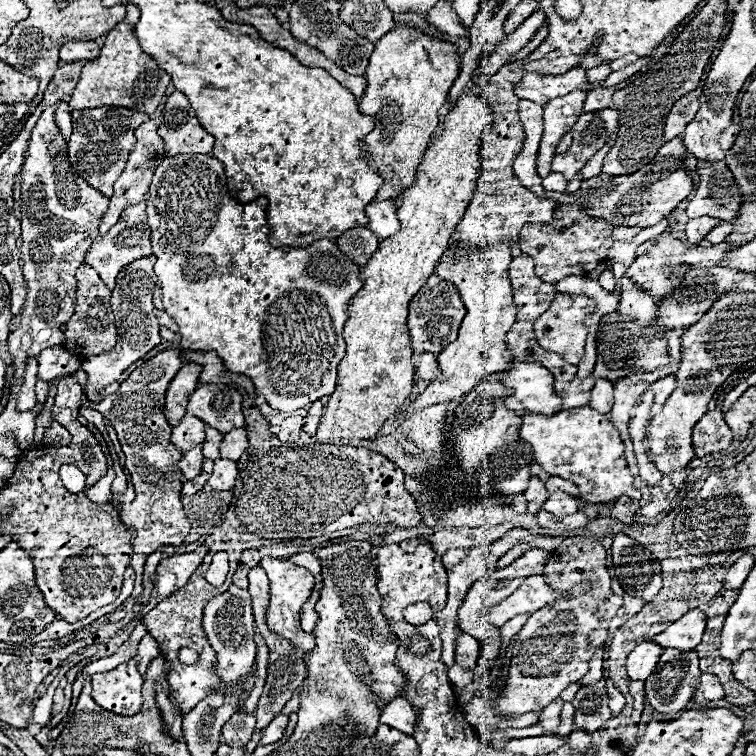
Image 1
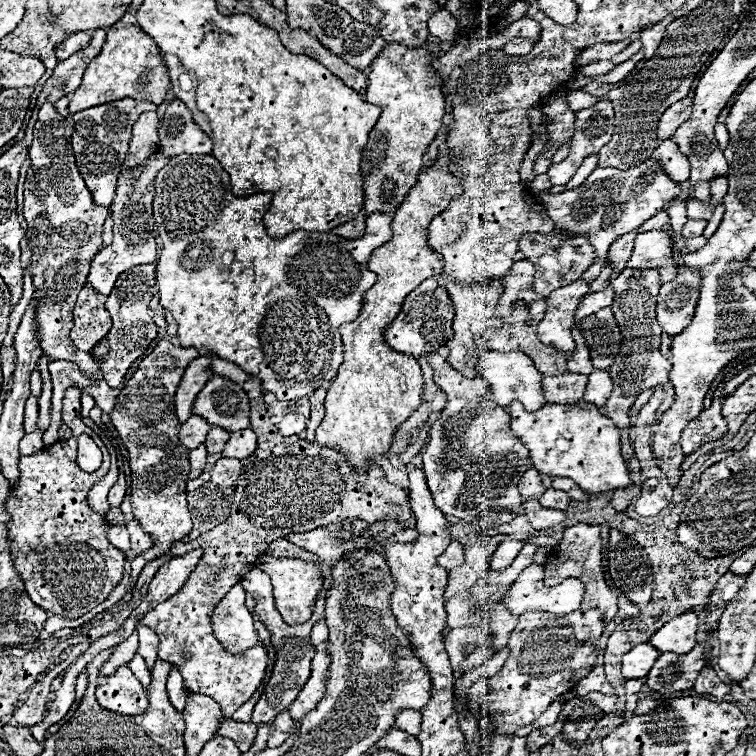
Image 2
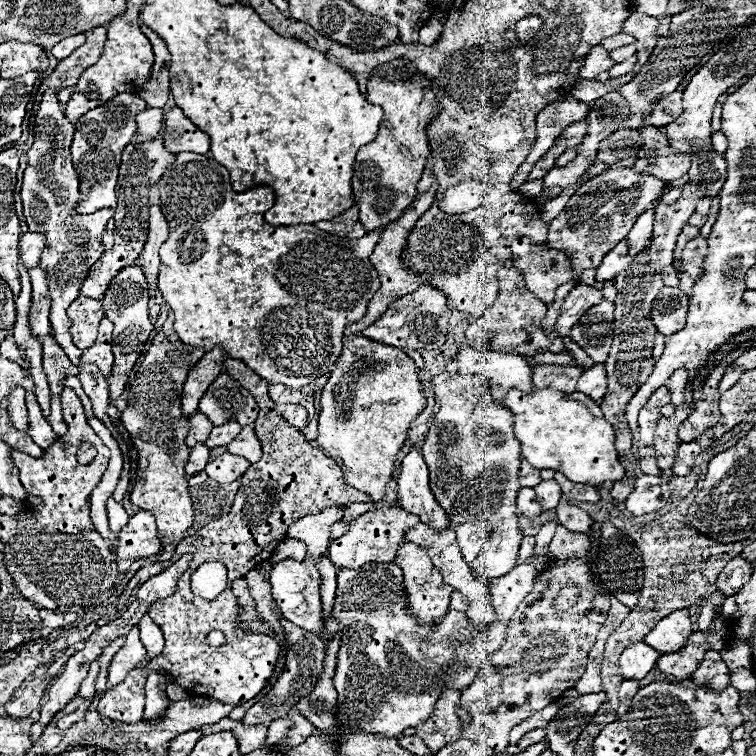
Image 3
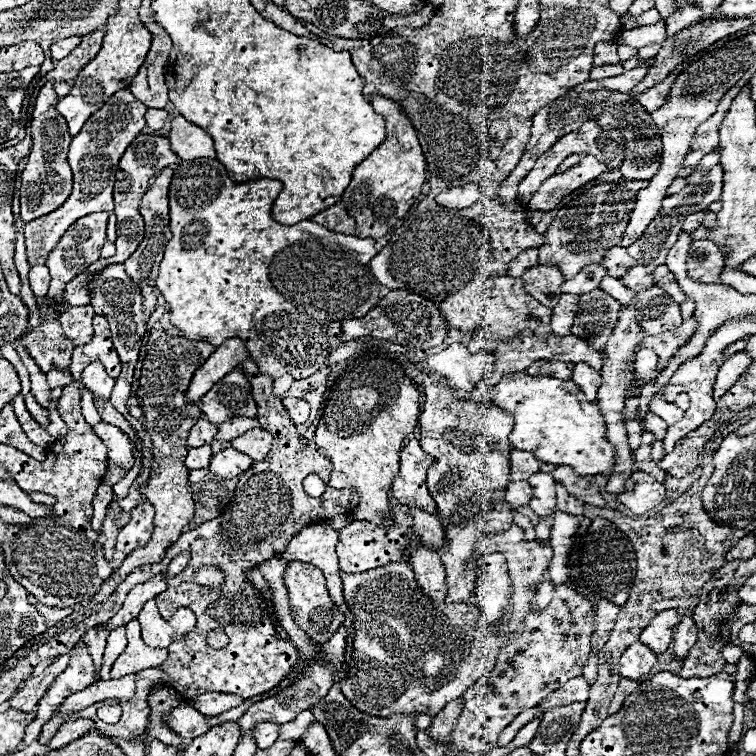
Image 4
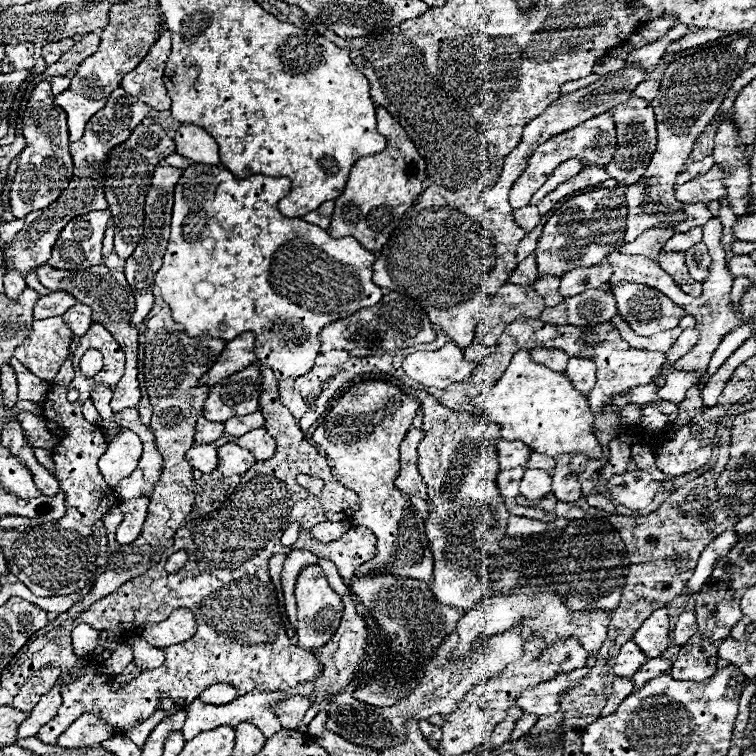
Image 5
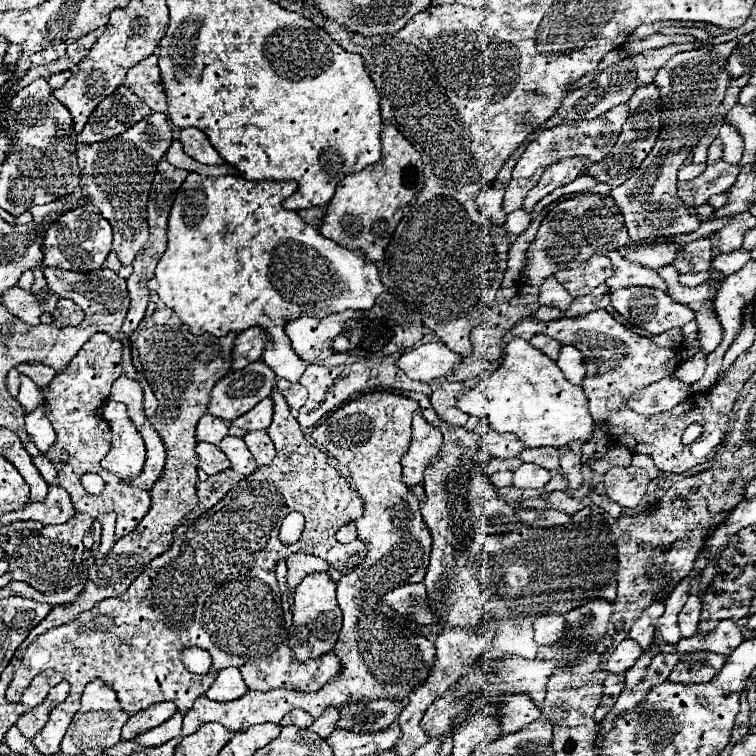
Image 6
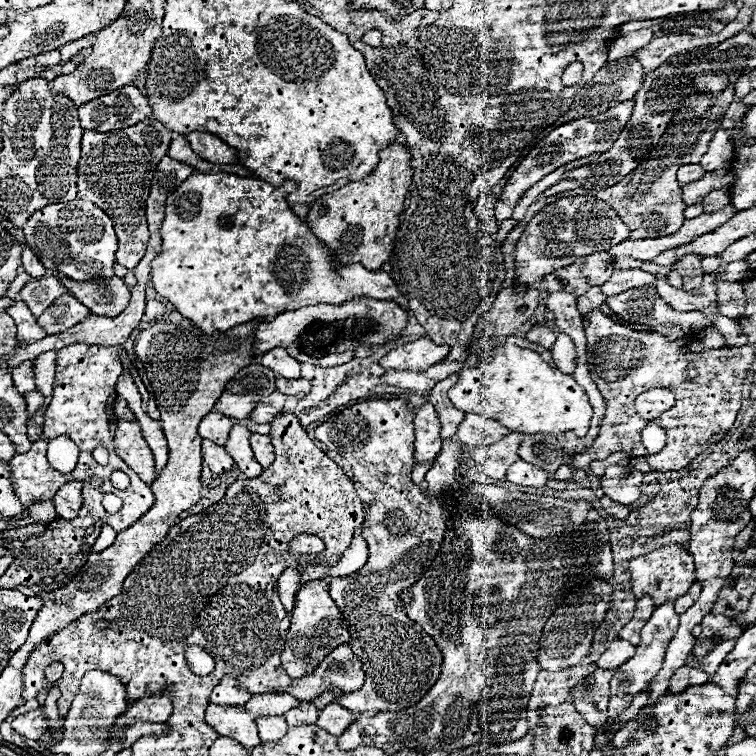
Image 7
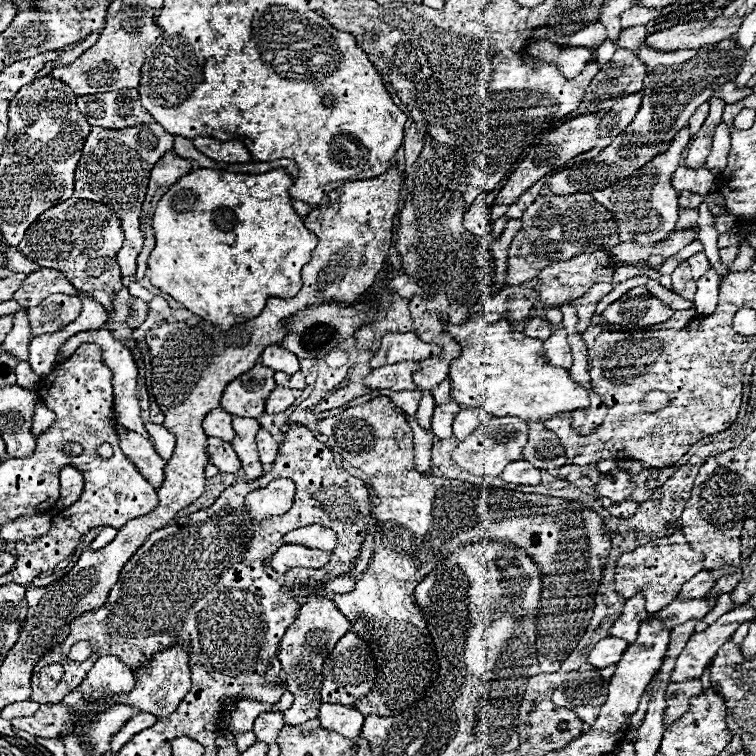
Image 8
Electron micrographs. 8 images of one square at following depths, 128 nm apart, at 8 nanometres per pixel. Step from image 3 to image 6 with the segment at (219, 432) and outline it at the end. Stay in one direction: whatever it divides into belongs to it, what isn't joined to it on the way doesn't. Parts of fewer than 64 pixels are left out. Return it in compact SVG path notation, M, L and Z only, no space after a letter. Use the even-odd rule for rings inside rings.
M264 398L250 412L236 418L232 424L238 428L244 428L244 430L266 430L270 426L272 414L274 414L274 402L272 402L272 398Z

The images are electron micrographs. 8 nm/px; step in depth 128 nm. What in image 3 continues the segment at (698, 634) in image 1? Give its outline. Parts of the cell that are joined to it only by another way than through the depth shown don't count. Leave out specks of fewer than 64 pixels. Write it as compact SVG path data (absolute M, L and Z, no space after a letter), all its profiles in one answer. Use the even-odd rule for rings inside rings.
M674 610L666 618L662 618L650 634L646 634L644 642L658 650L660 654L666 652L676 652L684 646L688 634L690 634L692 622L688 610Z

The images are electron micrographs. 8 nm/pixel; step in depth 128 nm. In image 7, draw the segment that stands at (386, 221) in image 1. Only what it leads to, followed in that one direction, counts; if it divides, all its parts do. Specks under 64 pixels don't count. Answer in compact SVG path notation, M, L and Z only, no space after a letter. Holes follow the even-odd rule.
M196 172L192 176L188 176L180 188L168 196L166 200L166 216L164 216L164 222L160 226L160 236L162 236L162 252L152 260L152 284L156 288L156 292L160 296L164 296L168 302L174 304L174 308L190 318L196 326L200 326L206 334L212 334L216 330L228 330L232 326L238 326L238 324L244 324L244 322L250 322L254 318L274 318L276 314L280 312L286 312L286 310L296 310L300 306L314 306L314 304L340 304L344 300L350 300L354 296L366 296L366 298L374 298L374 300L394 300L398 298L398 290L396 290L396 284L394 280L378 270L378 272L370 272L366 270L364 266L360 264L352 264L352 266L346 266L342 268L342 272L338 270L332 270L332 256L328 254L328 250L314 238L314 234L308 230L308 226L288 208L286 204L286 196L292 194L296 190L296 184L292 180L284 180L282 186L272 186L264 180L258 180L258 178L242 178L242 176L236 176L236 174L228 174L228 172ZM275 347L257 359L257 363L270 368L276 376L282 378L300 378L300 362L294 360L283 347Z

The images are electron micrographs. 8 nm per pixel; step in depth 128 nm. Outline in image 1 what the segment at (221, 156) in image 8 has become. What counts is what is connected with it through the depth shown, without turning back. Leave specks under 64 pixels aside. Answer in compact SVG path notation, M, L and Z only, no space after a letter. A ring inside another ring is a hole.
M178 90L164 104L158 134L164 140L164 156L210 154L214 146L214 138L200 126L196 112Z

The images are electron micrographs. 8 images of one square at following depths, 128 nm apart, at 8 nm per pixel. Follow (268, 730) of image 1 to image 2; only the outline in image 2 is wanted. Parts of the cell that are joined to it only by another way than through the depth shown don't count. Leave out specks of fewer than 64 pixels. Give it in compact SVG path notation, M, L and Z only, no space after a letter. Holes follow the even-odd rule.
M286 710L280 712L274 720L274 730L272 730L272 736L268 740L268 748L276 748L276 746L284 744L288 740L288 736L294 736L294 734L298 734L296 720L290 718L290 714Z

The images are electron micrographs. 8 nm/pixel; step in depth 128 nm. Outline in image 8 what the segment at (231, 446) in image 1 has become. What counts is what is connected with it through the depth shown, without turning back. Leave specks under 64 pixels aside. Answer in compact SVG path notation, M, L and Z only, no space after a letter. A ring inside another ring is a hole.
M258 430L256 434L256 442L258 442L258 452L260 452L260 460L264 464L272 464L276 454L278 454L278 448L280 444L272 438L272 434L268 430Z

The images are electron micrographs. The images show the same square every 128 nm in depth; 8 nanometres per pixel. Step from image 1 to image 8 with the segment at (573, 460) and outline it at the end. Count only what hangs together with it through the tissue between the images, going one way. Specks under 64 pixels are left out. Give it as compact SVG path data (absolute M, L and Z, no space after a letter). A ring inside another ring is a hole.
M474 312L464 324L446 324L448 334L462 346L462 354L450 364L450 396L462 408L486 408L492 416L518 416L524 420L544 420L558 412L572 412L576 408L588 406L588 392L572 382L568 370L556 368L548 362L542 342L524 336L522 332L508 326L508 320L502 318L494 324L484 320L484 312Z

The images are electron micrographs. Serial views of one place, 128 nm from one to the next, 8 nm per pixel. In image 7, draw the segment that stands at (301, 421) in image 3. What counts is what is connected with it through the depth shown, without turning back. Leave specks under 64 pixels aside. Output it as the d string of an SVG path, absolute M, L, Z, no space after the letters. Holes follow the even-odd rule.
M278 378L276 380L276 388L278 392L282 394L288 394L288 396L306 396L310 392L310 382L304 380L304 378L298 378L298 380L288 380L288 378Z

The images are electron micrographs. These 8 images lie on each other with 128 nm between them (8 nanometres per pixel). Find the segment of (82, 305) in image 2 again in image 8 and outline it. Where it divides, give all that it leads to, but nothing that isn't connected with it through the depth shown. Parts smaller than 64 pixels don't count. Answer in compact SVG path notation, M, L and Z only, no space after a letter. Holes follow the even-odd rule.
M52 294L40 306L28 308L26 316L34 336L62 330L66 324L74 322L82 310L82 302L78 296Z

